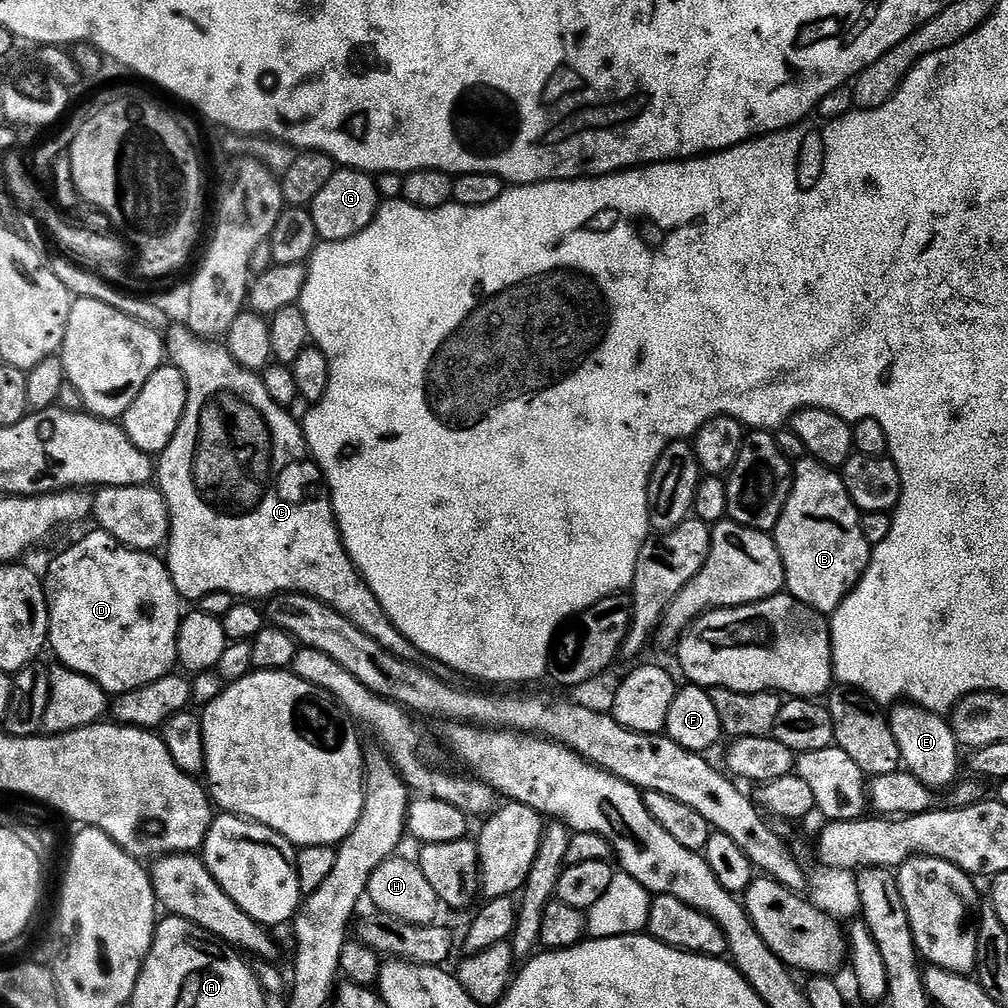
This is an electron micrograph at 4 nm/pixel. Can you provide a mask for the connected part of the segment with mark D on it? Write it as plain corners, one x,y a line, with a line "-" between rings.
93,530
89,536
82,537
77,544
70,545
48,568
48,576
46,575
44,580
44,591
48,593
48,642
51,651
56,651
56,656
60,659
57,661
63,667
90,678
99,688
109,694
138,690
158,678
169,675
177,667
176,639
182,619
182,611
180,612
182,598
174,586
172,576
168,573
167,563
161,557
159,560
158,557
159,555
151,552
137,552
134,548
125,548
110,533

